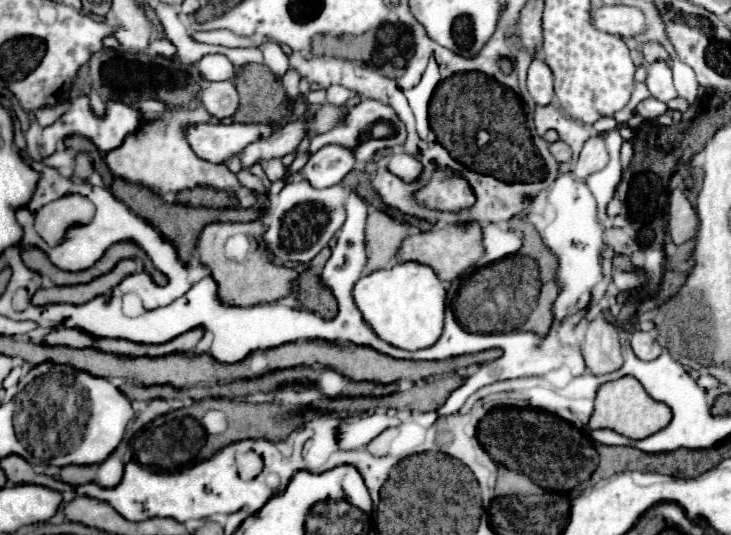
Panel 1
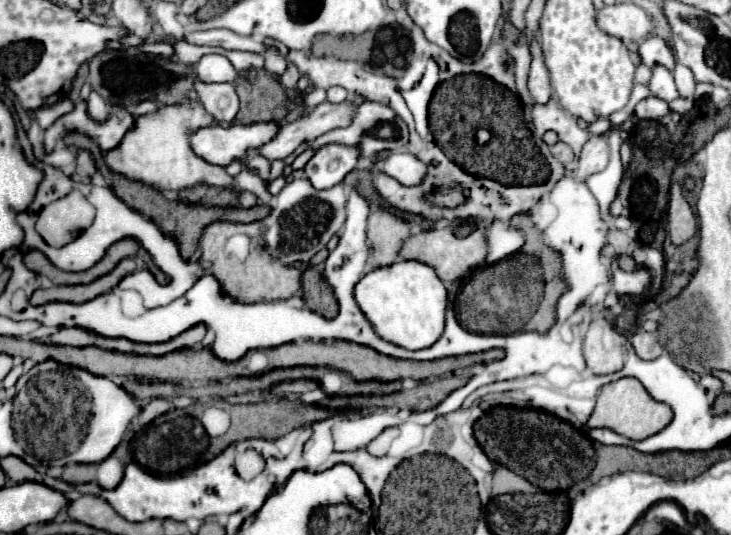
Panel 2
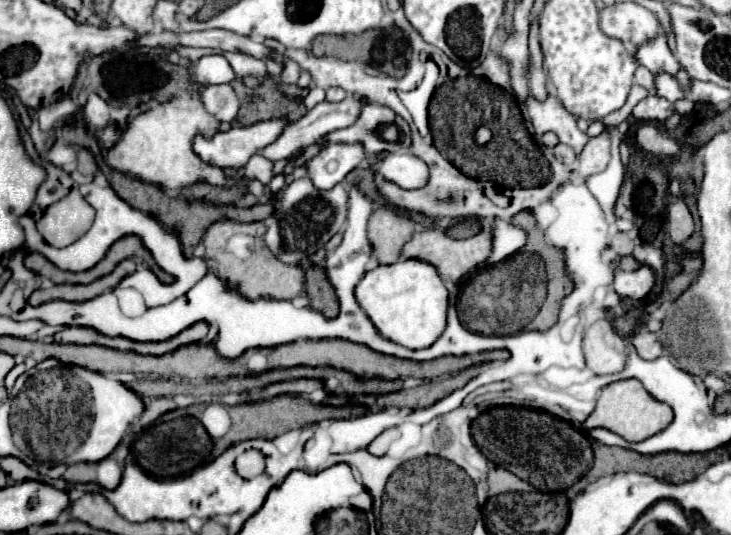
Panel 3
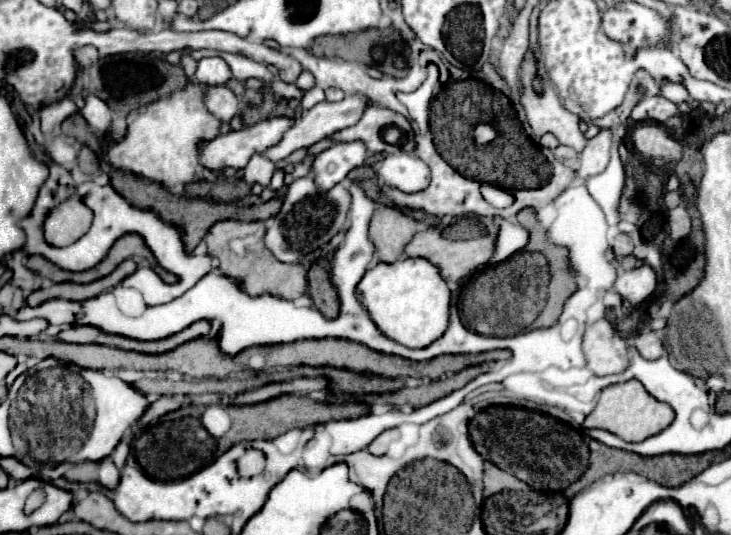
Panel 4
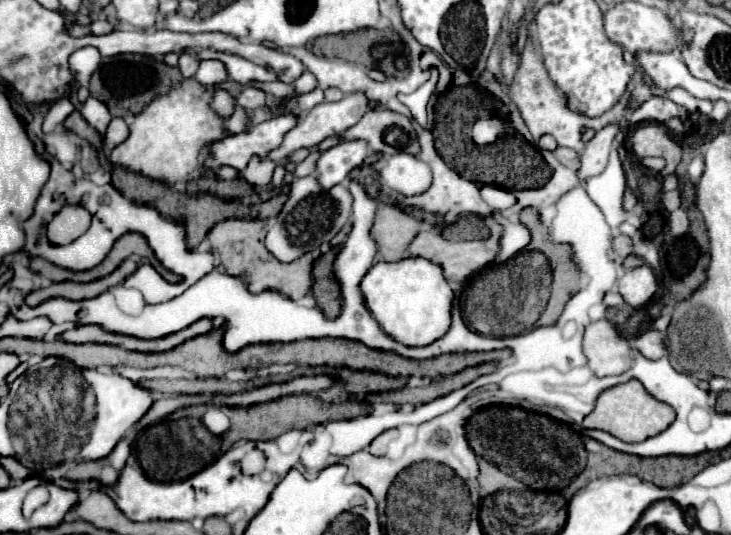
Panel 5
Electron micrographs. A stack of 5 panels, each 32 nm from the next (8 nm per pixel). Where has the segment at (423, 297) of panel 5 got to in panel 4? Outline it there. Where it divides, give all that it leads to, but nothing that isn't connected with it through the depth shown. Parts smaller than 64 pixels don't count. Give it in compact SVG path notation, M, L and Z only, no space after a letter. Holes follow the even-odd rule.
M406 258L394 264L376 264L360 280L358 294L362 306L368 310L376 326L388 338L408 348L426 348L448 328L450 288L440 276L440 270L424 258Z

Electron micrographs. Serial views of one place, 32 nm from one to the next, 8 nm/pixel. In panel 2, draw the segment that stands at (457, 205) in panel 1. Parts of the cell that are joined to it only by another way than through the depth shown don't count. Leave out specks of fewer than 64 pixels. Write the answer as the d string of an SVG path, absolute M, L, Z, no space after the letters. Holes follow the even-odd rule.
M452 188L452 190L446 190L446 192L434 190L432 200L438 206L456 206L456 204L460 204L460 200L464 200L464 194L460 192L460 188Z

